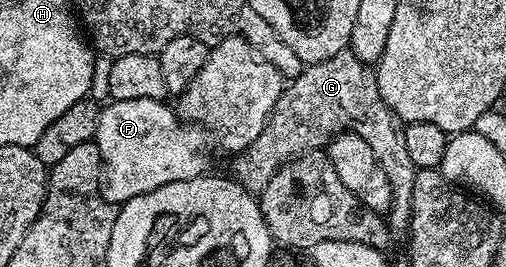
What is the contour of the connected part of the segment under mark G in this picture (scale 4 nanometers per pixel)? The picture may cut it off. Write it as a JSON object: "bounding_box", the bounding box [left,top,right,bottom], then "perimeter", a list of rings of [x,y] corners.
{"bounding_box":[230,50,418,241],"perimeter":[[[350,50],[307,65],[285,87],[262,134],[250,142],[246,151],[235,153],[233,160],[236,161],[230,175],[248,192],[259,194],[283,164],[305,152],[323,149],[337,132],[342,131],[353,132],[370,142],[370,150],[374,150],[374,158],[378,158],[392,187],[392,206],[386,216],[389,237],[393,241],[405,241],[411,231],[412,194],[418,169],[406,150],[404,124],[384,105],[378,94],[375,71]]]}

